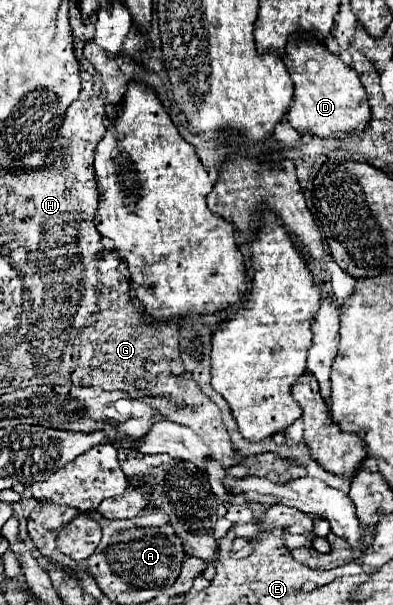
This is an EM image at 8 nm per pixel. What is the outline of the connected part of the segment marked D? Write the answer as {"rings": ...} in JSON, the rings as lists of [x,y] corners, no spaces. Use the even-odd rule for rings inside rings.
{"rings":[[[290,38],[282,60],[286,60],[286,68],[294,82],[294,102],[286,116],[294,130],[318,138],[344,140],[368,128],[370,106],[360,78],[338,56],[330,54],[324,44],[316,38]]]}

